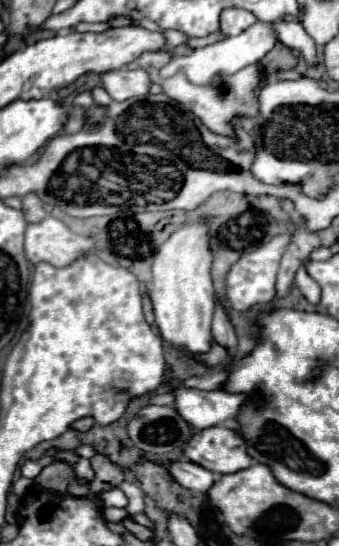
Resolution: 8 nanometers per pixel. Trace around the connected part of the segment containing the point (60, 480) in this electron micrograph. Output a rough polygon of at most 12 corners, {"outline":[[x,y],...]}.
{"outline":[[52,462],[36,478],[36,486],[64,494],[74,470]]}

